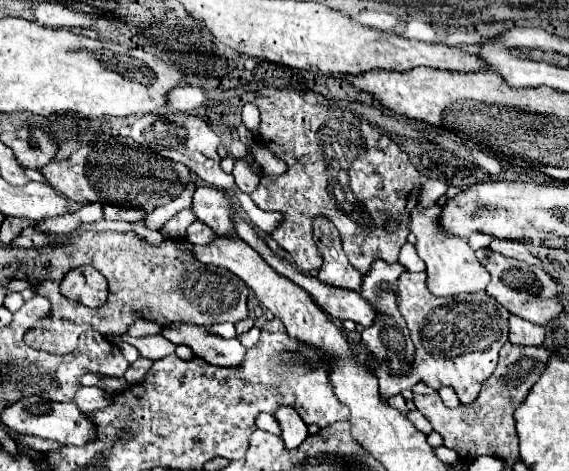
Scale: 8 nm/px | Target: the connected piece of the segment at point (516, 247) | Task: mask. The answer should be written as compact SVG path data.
M493 240L491 242L491 250L503 254L503 256L509 256L509 258L517 258L517 260L523 260L527 264L535 264L535 266L543 266L539 258L535 258L527 246L523 242L517 242L517 240Z

